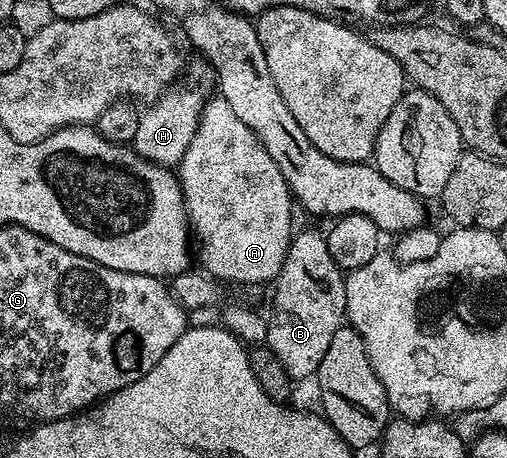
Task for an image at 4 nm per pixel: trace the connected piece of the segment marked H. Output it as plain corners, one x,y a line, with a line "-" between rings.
205,59
197,60
191,65
189,62
181,80
157,98
147,108
151,108
147,113
143,112
139,116
132,147
145,161
151,161
154,165
176,167
184,159
184,151
188,151
188,143
194,138
207,100
216,89
214,69

